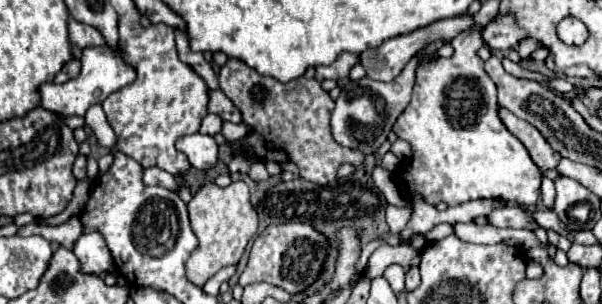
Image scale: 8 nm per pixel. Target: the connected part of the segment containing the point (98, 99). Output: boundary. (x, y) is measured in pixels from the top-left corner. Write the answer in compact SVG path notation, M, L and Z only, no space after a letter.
M108 45L94 47L94 49L84 49L82 57L80 57L80 65L82 67L80 67L80 75L78 77L68 79L62 85L44 83L42 87L38 87L38 91L40 91L40 105L44 109L50 109L52 113L58 113L62 117L68 117L68 115L84 117L84 113L88 111L90 105L102 103L110 93L126 87L136 77L134 69L122 61L120 49L114 51Z

